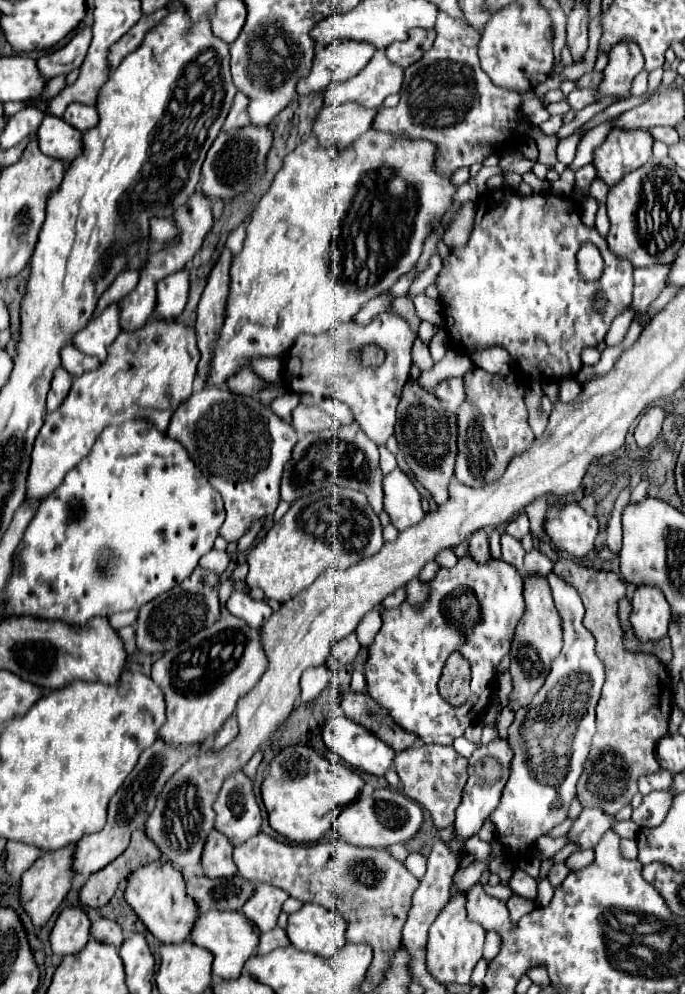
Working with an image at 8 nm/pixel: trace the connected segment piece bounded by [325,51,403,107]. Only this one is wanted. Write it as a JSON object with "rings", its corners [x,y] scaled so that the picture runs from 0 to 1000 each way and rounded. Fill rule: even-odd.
{"rings":[[[550,51],[527,73],[501,84],[486,84],[477,88],[474,106],[521,102],[524,106],[533,104],[542,108],[556,108],[565,96],[582,94],[585,84],[588,69],[580,69],[580,65],[568,65],[568,61],[562,61],[562,53]]]}

